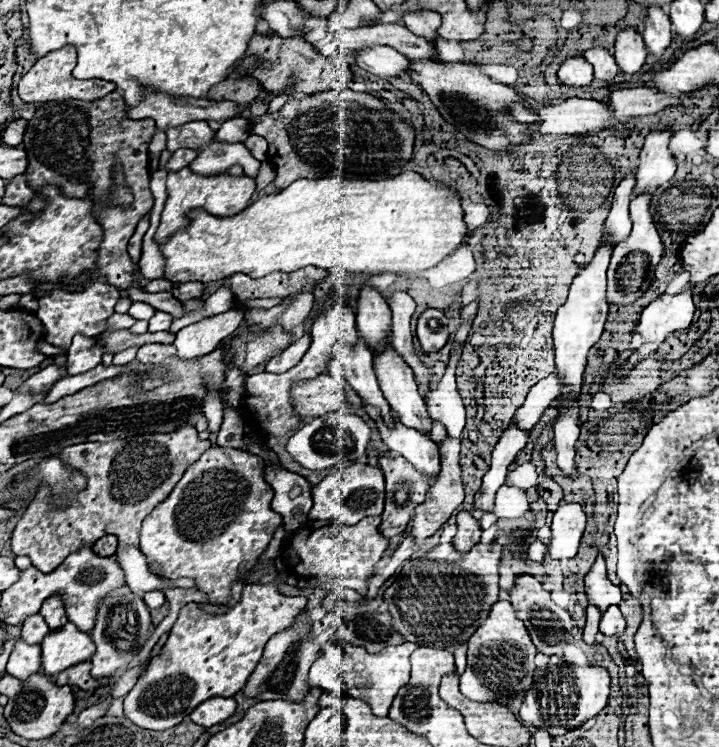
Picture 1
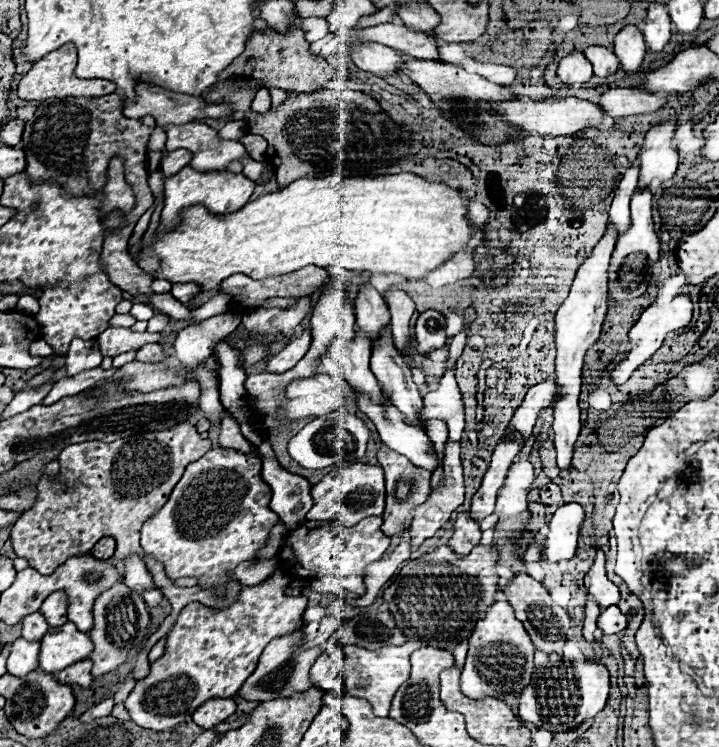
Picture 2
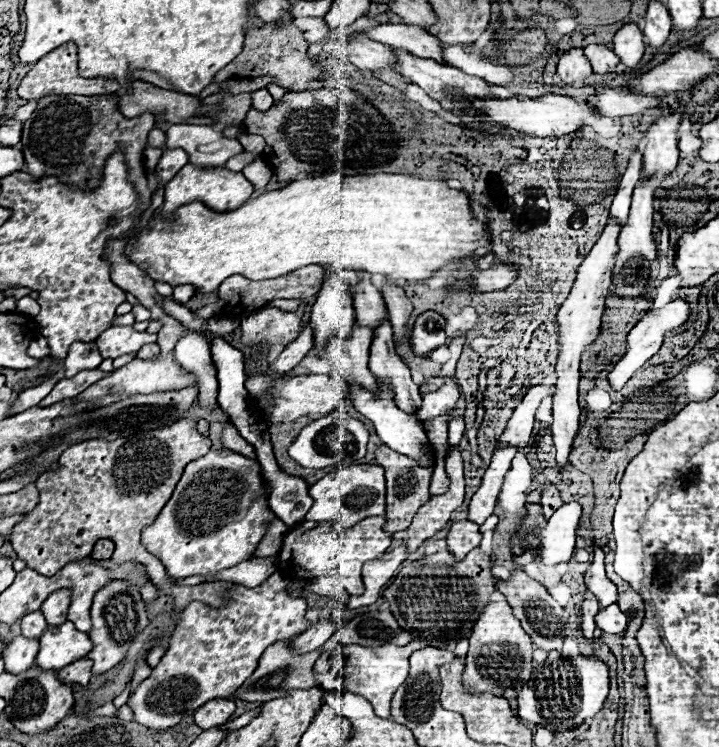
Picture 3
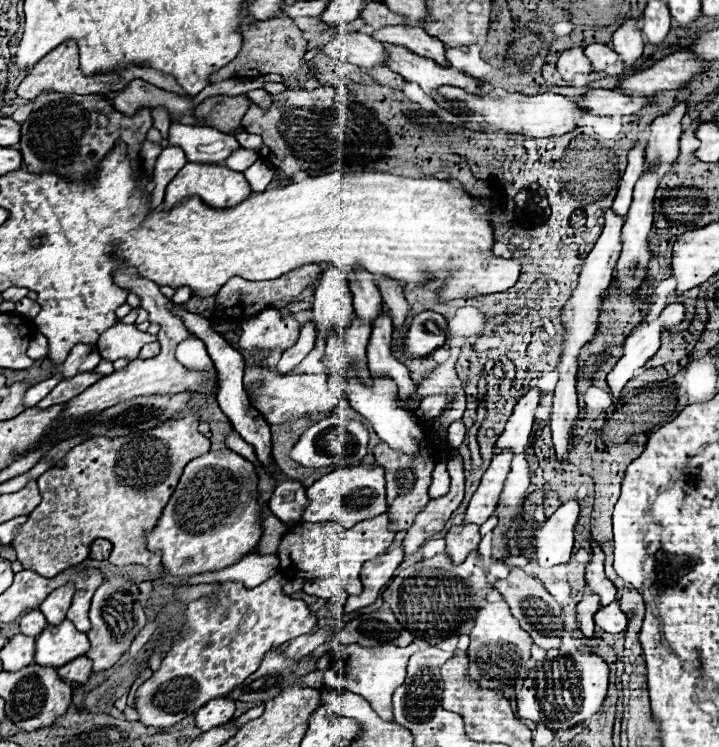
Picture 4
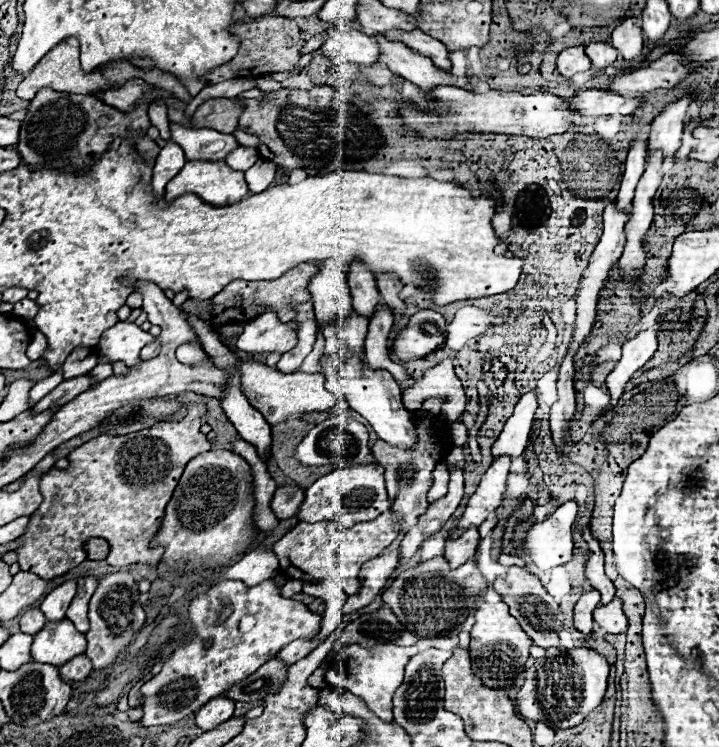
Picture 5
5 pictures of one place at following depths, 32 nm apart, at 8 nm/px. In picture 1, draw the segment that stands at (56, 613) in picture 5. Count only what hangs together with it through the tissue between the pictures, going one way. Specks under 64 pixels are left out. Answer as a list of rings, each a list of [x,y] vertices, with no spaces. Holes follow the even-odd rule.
[[[52,596],[52,598],[46,598],[46,602],[42,604],[40,608],[40,614],[44,616],[46,624],[50,628],[60,628],[64,626],[68,620],[66,620],[66,612],[64,612],[64,602],[62,602],[62,596]]]

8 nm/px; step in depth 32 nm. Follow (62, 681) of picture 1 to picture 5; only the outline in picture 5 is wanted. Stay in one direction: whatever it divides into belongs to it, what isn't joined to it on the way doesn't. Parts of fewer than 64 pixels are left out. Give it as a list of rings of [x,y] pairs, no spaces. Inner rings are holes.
[[[82,654],[82,656],[76,656],[72,658],[70,662],[66,662],[64,666],[58,668],[60,670],[60,676],[62,680],[76,680],[76,682],[84,682],[88,678],[88,674],[92,672],[92,662]]]

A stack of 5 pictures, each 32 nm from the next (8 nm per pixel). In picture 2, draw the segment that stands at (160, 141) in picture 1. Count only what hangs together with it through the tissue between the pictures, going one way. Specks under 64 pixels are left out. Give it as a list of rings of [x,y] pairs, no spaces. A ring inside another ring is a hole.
[[[157,126],[150,136],[148,148],[152,151],[163,151],[166,139],[166,132]]]

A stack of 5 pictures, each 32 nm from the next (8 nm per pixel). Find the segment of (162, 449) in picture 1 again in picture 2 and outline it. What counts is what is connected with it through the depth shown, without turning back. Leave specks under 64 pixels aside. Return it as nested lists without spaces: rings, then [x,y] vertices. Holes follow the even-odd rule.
[[[182,422],[180,426],[174,426],[174,430],[164,432],[150,432],[150,434],[136,434],[134,438],[120,438],[114,442],[82,442],[66,446],[58,460],[62,462],[62,478],[68,488],[50,482],[48,478],[42,478],[38,482],[38,498],[30,510],[26,510],[20,520],[14,524],[10,540],[12,548],[18,556],[28,558],[30,566],[36,568],[40,574],[52,574],[60,564],[64,564],[70,556],[90,552],[94,542],[104,536],[116,538],[116,550],[113,558],[120,561],[126,554],[136,552],[146,560],[146,566],[150,574],[154,576],[160,590],[164,590],[164,596],[172,604],[170,616],[160,624],[158,632],[152,634],[144,648],[137,656],[137,664],[134,668],[136,682],[149,674],[150,663],[148,654],[162,638],[170,632],[172,624],[176,622],[178,612],[190,604],[190,602],[202,602],[206,606],[214,608],[227,608],[232,605],[239,594],[242,585],[232,580],[226,586],[228,596],[220,600],[210,590],[202,590],[198,586],[194,588],[176,588],[172,580],[164,574],[164,568],[146,556],[140,548],[140,528],[150,518],[158,506],[162,506],[172,488],[176,486],[178,478],[182,478],[184,468],[188,462],[196,462],[202,454],[210,450],[210,440],[200,438],[194,424]],[[118,470],[118,490],[112,480],[112,472]],[[74,480],[80,480],[80,484],[74,484]]]

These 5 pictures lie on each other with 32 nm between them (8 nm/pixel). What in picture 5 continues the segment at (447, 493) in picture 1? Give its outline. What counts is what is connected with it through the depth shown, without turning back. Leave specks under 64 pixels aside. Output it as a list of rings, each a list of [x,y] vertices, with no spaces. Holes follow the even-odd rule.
[[[450,468],[450,484],[448,484],[448,494],[436,502],[432,502],[426,512],[422,516],[418,516],[418,524],[412,526],[402,544],[402,558],[400,564],[408,562],[410,556],[416,554],[416,550],[422,546],[424,540],[428,540],[432,534],[440,532],[442,526],[446,524],[446,520],[454,514],[454,510],[458,508],[460,500],[464,496],[464,478],[462,478],[462,470],[460,468]]]

